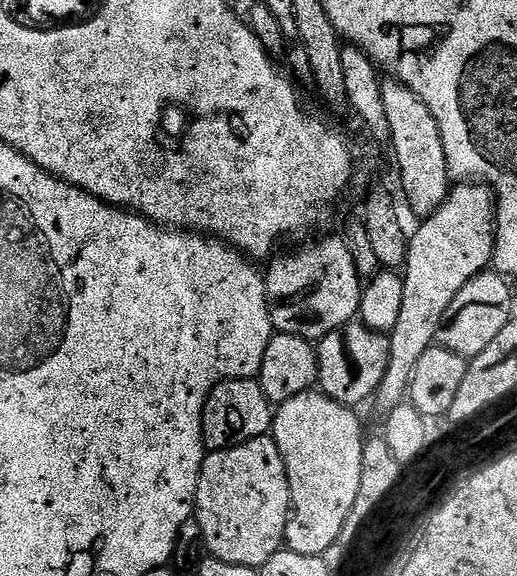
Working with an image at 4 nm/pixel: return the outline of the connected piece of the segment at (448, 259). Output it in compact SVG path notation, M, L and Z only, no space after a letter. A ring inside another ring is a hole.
M456 183L447 201L420 223L407 249L407 297L401 306L401 318L391 336L391 362L377 393L377 399L388 410L394 410L404 403L415 378L417 362L421 354L425 354L425 350L436 343L435 335L438 332L440 335L444 327L453 298L457 298L466 284L490 265L487 263L491 255L496 255L497 192L487 185L490 183L479 183L483 184Z

